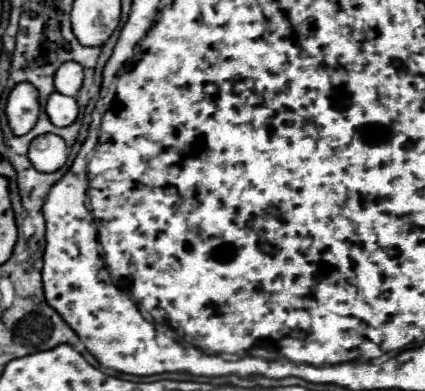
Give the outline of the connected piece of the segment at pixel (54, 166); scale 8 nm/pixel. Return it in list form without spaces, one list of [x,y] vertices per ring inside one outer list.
[[[42,134],[32,140],[28,158],[38,172],[56,172],[68,160],[68,146],[56,134]]]

